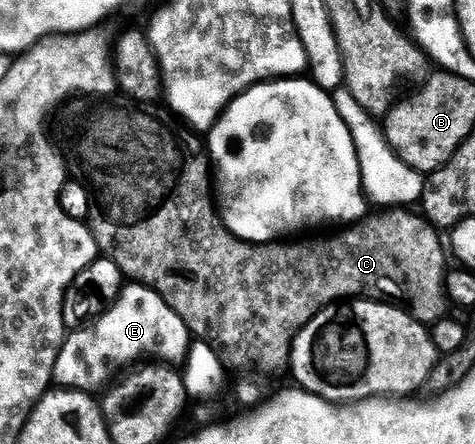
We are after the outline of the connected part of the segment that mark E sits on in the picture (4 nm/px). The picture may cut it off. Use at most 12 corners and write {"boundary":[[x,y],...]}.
{"boundary":[[127,284],[53,368],[102,391],[144,360],[186,363],[193,335],[148,286]]}

